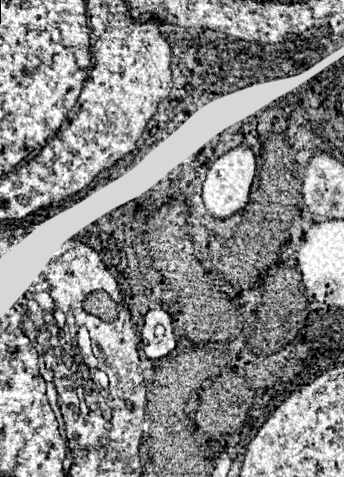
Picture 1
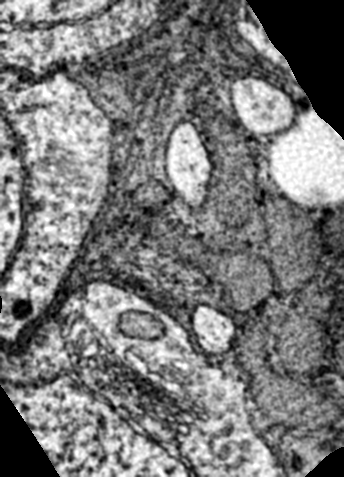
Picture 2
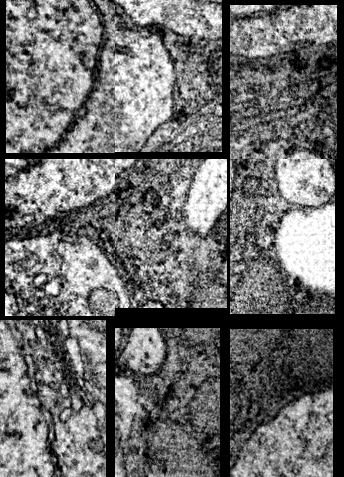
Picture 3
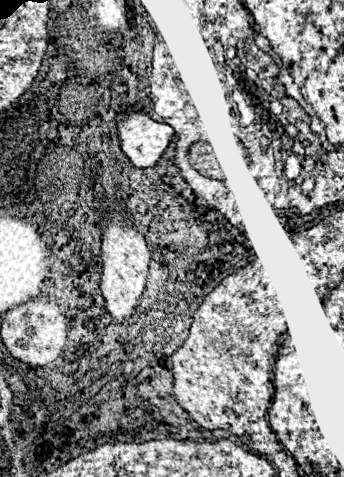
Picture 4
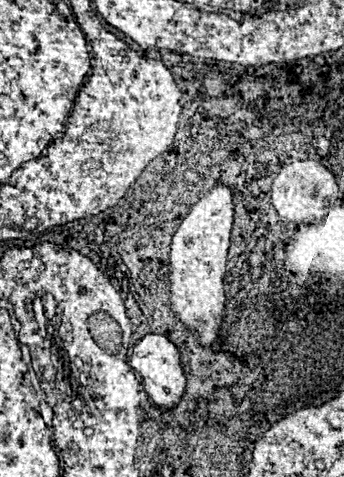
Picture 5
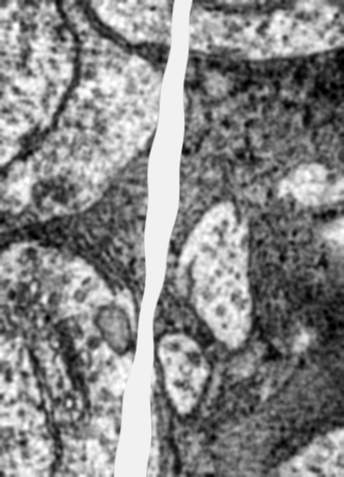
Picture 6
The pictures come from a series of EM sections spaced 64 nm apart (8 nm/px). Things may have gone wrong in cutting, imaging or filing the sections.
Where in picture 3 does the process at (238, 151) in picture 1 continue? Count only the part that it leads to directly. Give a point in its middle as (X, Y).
(217, 183)

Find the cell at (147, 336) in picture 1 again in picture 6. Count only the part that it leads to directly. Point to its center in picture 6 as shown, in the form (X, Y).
(186, 373)

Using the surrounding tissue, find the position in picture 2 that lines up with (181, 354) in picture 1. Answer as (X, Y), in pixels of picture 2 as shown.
(239, 329)

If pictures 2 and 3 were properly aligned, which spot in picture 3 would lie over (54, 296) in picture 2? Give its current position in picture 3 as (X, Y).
(45, 220)

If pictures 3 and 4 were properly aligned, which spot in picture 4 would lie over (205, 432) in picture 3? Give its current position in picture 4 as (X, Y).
(83, 75)

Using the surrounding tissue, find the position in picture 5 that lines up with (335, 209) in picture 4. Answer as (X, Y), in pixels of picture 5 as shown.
(16, 241)

